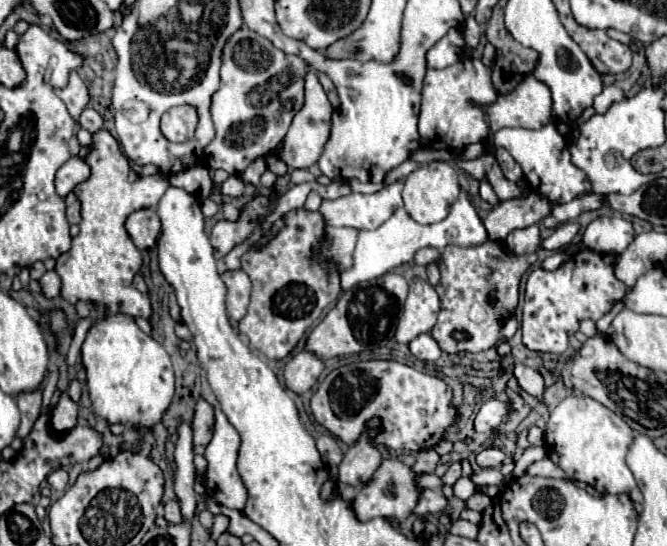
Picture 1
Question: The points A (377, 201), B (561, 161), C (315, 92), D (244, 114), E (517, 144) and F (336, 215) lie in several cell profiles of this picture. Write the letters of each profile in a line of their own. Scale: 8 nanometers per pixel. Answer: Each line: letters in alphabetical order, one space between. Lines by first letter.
A F
B E
C
D

